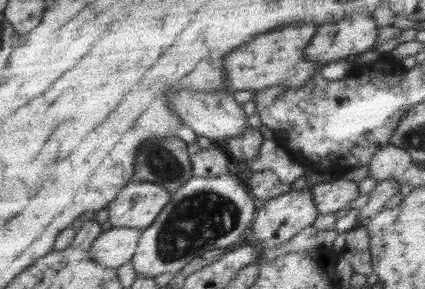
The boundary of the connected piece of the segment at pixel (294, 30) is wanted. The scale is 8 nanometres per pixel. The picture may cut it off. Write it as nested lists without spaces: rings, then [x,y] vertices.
[[[308,23],[302,27],[288,27],[282,31],[272,31],[258,35],[250,43],[238,47],[224,59],[224,75],[227,87],[235,91],[263,90],[275,85],[287,85],[288,87],[300,87],[307,82],[315,71],[320,71],[321,63],[308,61],[303,57],[306,46],[316,33],[316,25]]]

